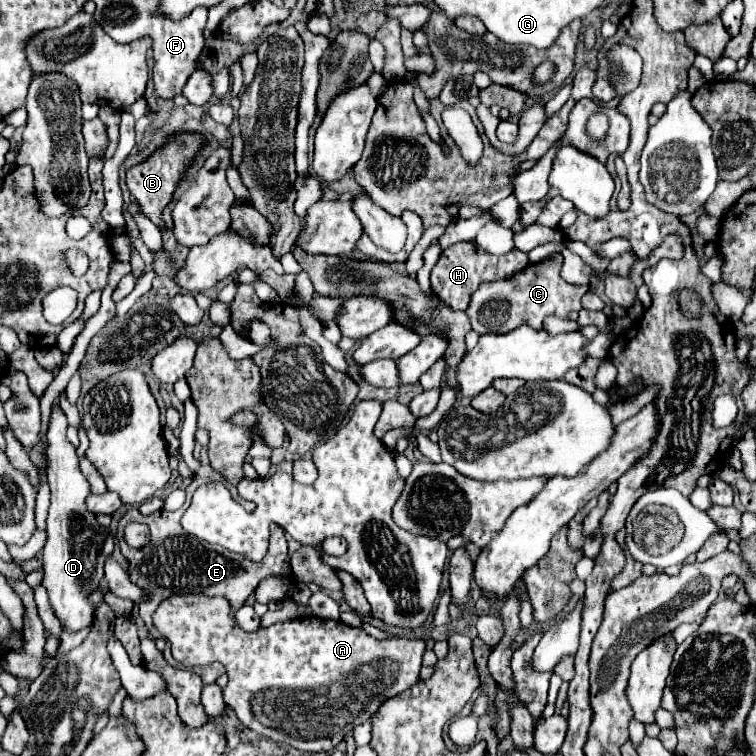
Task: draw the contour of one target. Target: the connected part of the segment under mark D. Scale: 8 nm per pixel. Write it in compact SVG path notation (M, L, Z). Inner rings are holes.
M59 407L51 413L49 423L49 469L47 479L51 487L51 507L47 517L47 543L43 547L43 585L49 591L49 601L69 631L83 629L93 623L91 605L87 605L87 593L99 587L103 579L103 565L107 555L113 551L115 537L109 533L107 527L101 527L93 513L85 509L85 499L89 495L89 485L79 469L79 459L75 447L69 443L67 435L67 419Z

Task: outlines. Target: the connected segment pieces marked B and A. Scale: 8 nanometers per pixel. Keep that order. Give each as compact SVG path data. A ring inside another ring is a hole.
M181 133L181 135L173 135L171 141L161 151L153 153L145 163L135 165L133 169L127 171L127 187L129 187L131 195L141 205L141 211L155 225L161 225L161 213L163 213L165 205L171 201L171 195L177 189L177 183L183 177L183 171L187 169L189 161L195 157L195 153L203 147L203 143L205 143L205 137L201 133Z
M197 593L171 595L153 613L153 623L171 643L173 657L193 668L213 661L227 667L229 685L225 687L225 703L235 711L239 721L261 737L291 745L305 753L335 749L353 727L365 723L381 703L413 687L419 677L421 657L427 649L423 639L375 639L363 629L349 627L341 621L301 617L275 623L267 629L245 633L229 613L227 599Z

